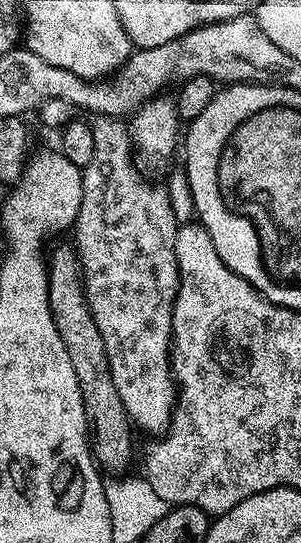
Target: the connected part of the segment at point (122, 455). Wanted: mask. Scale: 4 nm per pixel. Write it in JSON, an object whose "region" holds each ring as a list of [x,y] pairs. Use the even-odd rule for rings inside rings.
{"region":[[[74,245],[59,246],[52,254],[50,251],[47,279],[51,315],[57,324],[57,332],[61,332],[61,340],[65,340],[65,352],[69,352],[73,372],[77,372],[77,384],[81,388],[81,400],[85,404],[87,440],[91,443],[91,452],[96,463],[108,475],[122,475],[122,470],[131,462],[133,423],[127,417],[125,404],[121,404],[121,396],[117,396],[117,384],[113,384],[105,340],[101,340],[101,332],[93,320],[87,294],[83,291],[83,271],[79,269],[79,255]]]}

